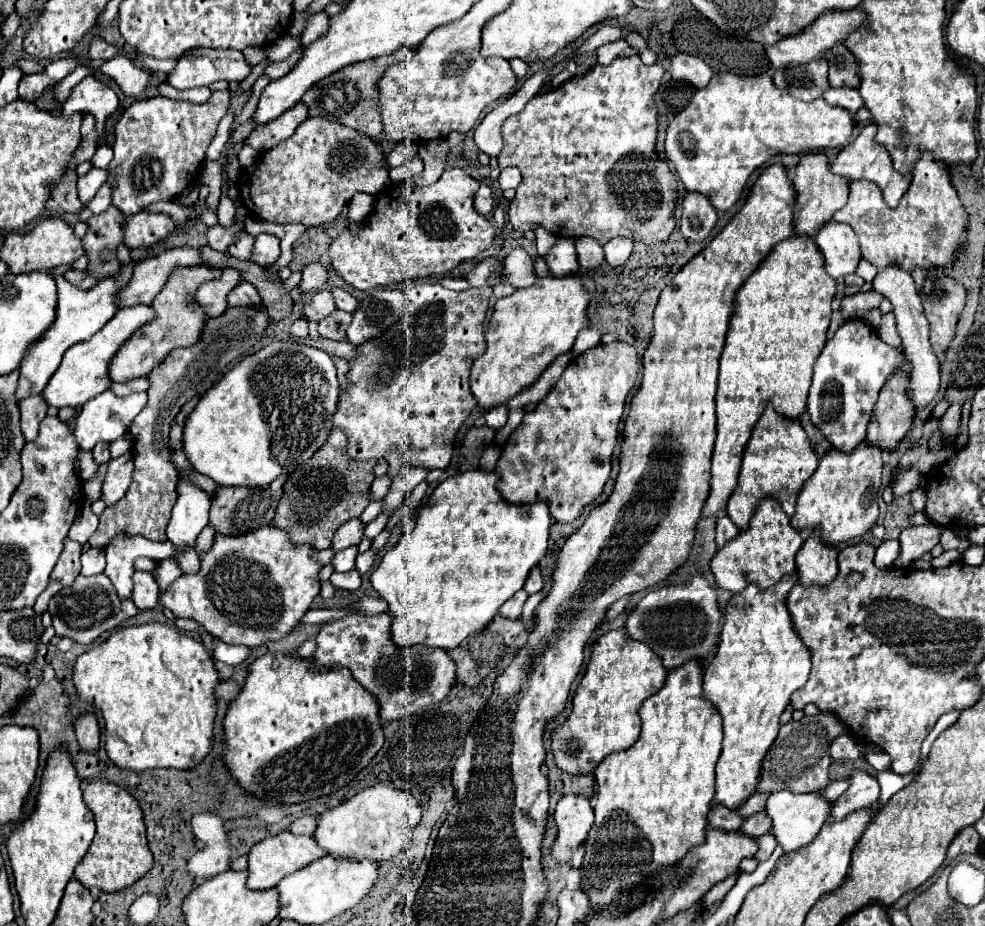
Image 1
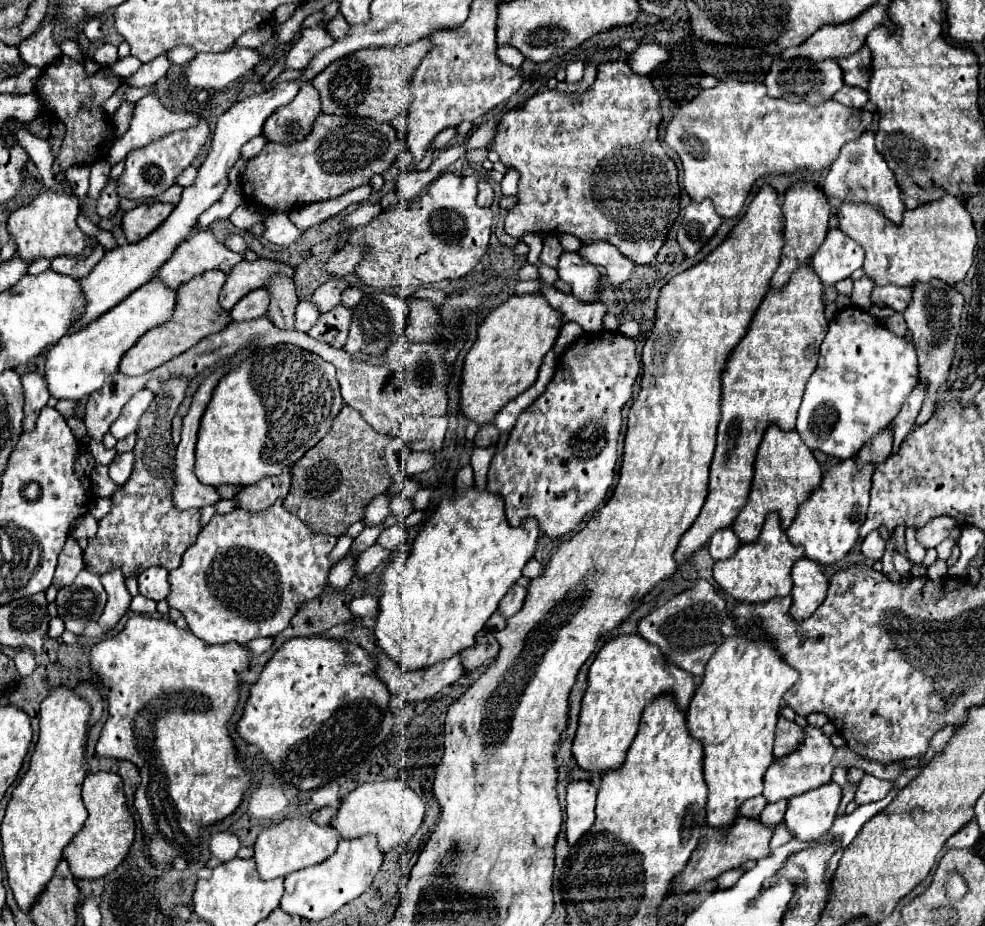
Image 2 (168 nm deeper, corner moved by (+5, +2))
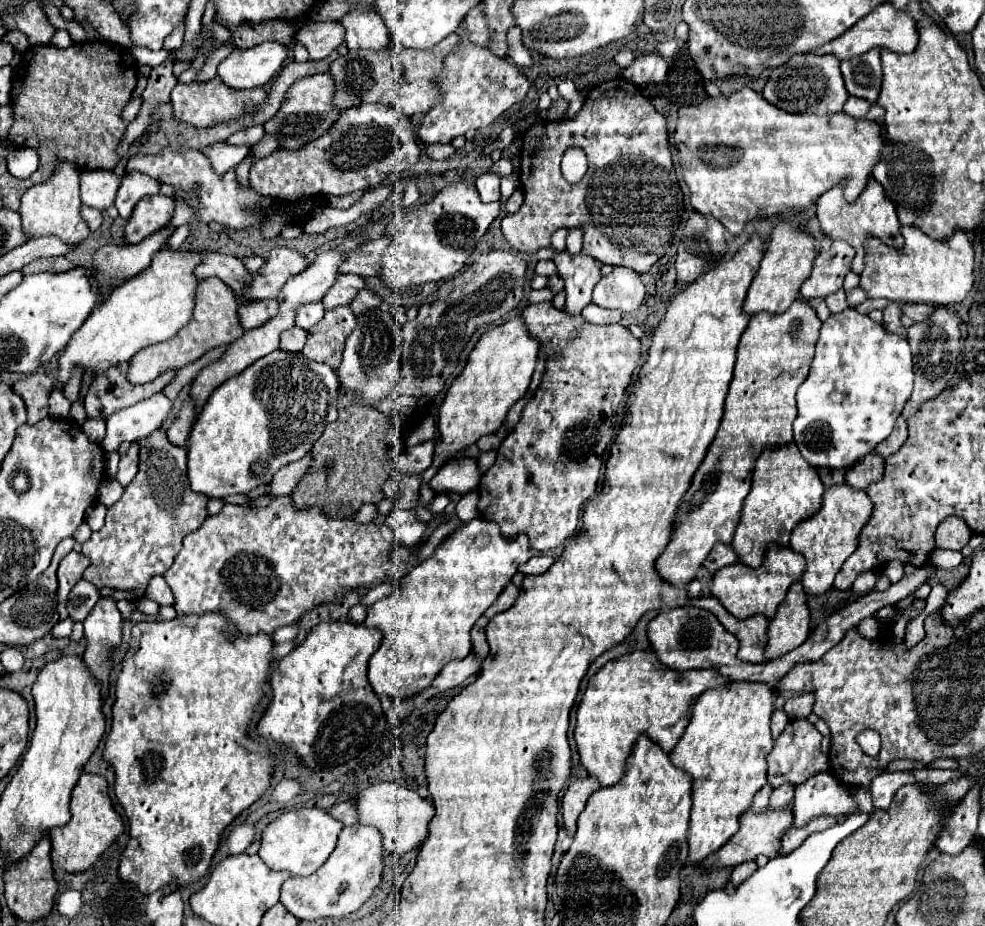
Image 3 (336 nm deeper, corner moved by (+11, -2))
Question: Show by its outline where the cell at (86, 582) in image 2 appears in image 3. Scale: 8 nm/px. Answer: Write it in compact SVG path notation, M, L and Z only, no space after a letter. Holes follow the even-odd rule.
M81 580L81 582L73 588L73 592L71 592L69 600L67 600L69 616L71 616L75 622L83 622L83 620L91 614L93 606L97 604L97 600L99 600L99 590L93 588L91 582Z

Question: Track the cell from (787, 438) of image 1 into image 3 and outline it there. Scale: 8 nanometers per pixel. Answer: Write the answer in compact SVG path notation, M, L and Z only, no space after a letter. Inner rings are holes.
M795 444L765 450L755 464L751 492L745 498L743 516L733 538L733 550L745 566L759 568L761 560L771 544L789 546L791 530L801 522L817 514L823 502L823 482L813 468L797 450Z

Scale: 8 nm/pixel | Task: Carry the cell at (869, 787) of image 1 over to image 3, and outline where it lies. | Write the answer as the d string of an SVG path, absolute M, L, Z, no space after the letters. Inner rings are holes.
M883 772L879 774L873 784L871 784L871 796L875 808L889 808L895 792L905 786L905 784L915 784L913 772Z

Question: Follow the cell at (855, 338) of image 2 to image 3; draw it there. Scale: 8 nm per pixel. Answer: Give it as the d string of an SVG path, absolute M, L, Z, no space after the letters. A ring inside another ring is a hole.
M855 308L831 314L821 326L809 376L797 390L799 414L795 418L793 432L801 456L815 468L851 468L863 456L871 454L873 448L891 434L897 416L911 396L911 390L913 356L907 336L883 330L883 324L873 322L869 316L859 314Z

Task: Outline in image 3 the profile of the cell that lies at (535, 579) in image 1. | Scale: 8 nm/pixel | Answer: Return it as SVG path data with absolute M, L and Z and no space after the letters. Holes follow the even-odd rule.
M541 554L541 556L533 556L527 564L521 566L519 572L523 572L525 576L529 576L529 574L545 574L553 562L555 562L553 556L545 556L545 554Z

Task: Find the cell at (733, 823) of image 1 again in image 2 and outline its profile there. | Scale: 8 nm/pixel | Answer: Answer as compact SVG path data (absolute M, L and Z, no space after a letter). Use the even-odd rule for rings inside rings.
M757 796L757 798L751 798L751 800L747 800L747 802L743 802L741 804L741 808L739 808L739 816L747 816L747 818L757 818L759 816L759 812L765 808L765 800L763 800L763 796Z

